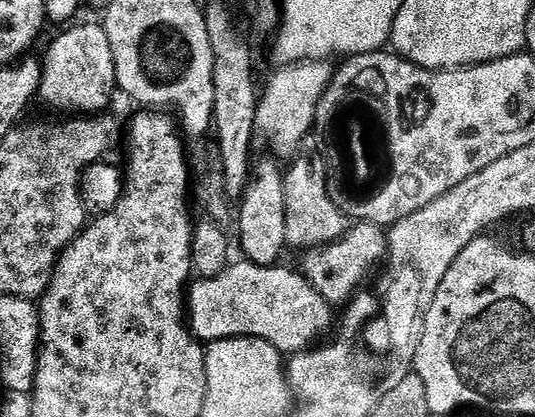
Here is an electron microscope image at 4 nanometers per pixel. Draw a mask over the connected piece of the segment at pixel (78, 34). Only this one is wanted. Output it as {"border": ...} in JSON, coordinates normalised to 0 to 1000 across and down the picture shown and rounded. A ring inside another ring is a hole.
{"border":[[[133,60],[93,110],[93,132],[79,149],[79,213],[75,235],[93,254],[112,261],[131,261],[153,278],[176,278],[200,261],[206,233],[217,225],[217,163],[209,153],[209,115],[202,106],[202,86],[189,60],[146,62]]]}

